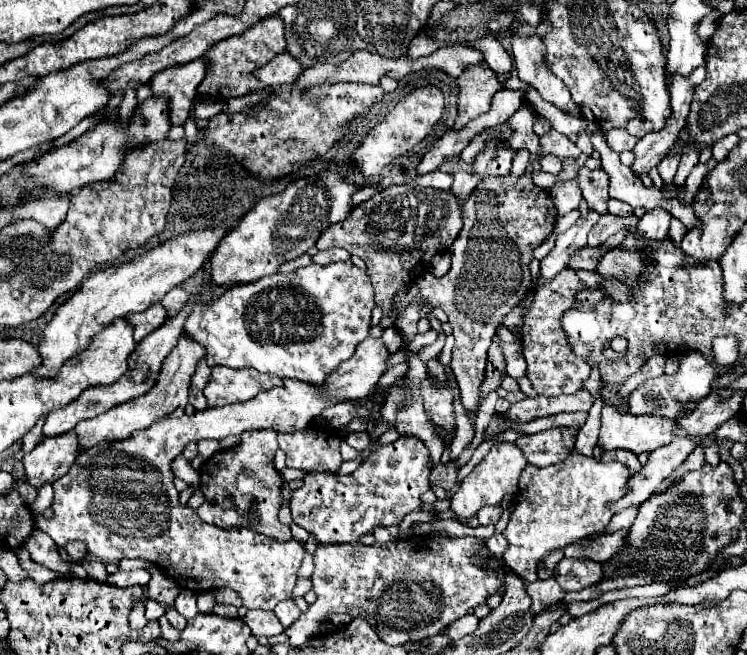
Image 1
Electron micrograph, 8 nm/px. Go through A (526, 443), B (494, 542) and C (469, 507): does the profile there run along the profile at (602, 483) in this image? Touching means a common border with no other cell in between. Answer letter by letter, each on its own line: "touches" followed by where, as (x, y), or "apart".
A: touches (551, 463)
B: touches (507, 543)
C: touches (518, 480)

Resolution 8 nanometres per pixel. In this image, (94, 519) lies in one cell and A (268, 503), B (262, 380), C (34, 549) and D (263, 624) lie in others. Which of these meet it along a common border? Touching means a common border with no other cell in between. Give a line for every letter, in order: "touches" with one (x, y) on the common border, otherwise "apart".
A: touches (241, 528)
B: touches (249, 399)
C: touches (47, 534)
D: touches (261, 609)

